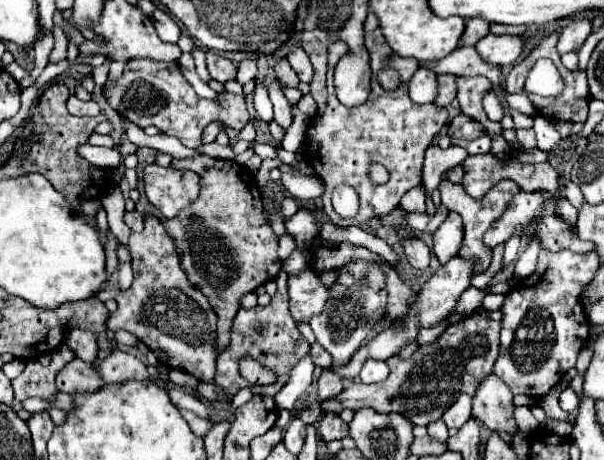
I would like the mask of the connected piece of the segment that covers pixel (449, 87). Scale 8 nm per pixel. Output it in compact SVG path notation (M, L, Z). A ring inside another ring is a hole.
M442 73L442 75L438 77L438 83L440 83L440 93L438 93L438 97L436 97L434 103L446 107L446 105L450 105L450 103L454 101L454 97L456 97L456 77L454 77L454 75L448 75L448 73Z

